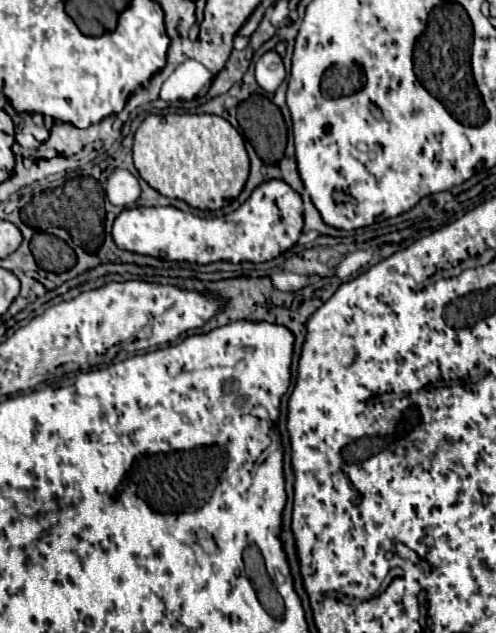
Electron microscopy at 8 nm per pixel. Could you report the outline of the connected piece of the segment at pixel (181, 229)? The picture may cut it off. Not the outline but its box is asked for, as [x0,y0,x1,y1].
[112,179,304,263]

